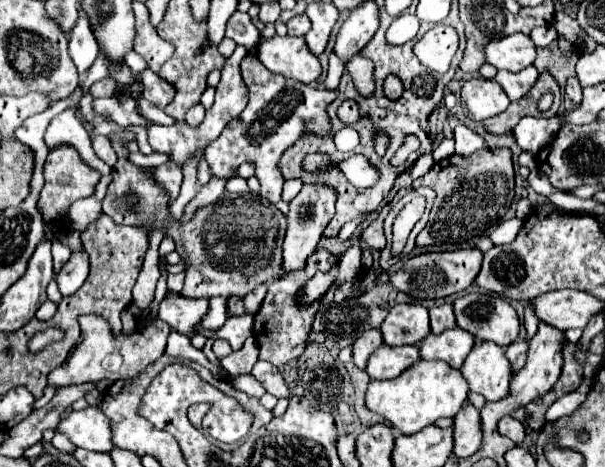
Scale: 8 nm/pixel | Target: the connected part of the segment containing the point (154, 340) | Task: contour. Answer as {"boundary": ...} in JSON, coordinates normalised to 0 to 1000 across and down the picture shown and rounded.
{"boundary":[[[139,675],[139,683],[132,683],[132,704],[136,704],[136,734],[119,752],[119,760],[112,764],[109,777],[102,777],[89,794],[83,794],[83,803],[79,803],[83,829],[99,833],[99,829],[132,824],[132,820],[145,820],[145,816],[179,812],[188,820],[195,812],[215,812],[271,756],[274,722],[281,713],[281,700],[274,700],[274,692],[268,692],[264,683],[241,692],[238,679],[231,683],[225,713],[218,713],[215,722],[205,722],[205,717],[185,722],[179,692],[159,675]]]}

